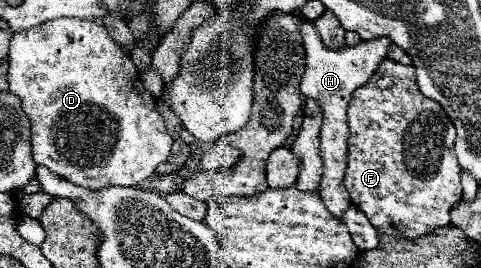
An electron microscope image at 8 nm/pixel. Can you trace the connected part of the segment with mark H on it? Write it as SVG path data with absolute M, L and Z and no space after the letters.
M301 18L301 36L303 36L303 46L305 46L305 74L301 78L299 90L305 98L313 98L321 104L323 108L323 126L321 126L321 156L323 156L323 180L319 188L319 196L323 198L327 210L343 220L345 210L349 208L349 196L347 190L343 188L343 172L347 168L347 138L349 138L349 126L347 126L347 106L349 98L355 88L363 86L369 78L371 72L377 70L381 60L387 56L387 48L391 40L387 38L377 38L369 42L361 42L353 48L345 50L327 50L323 42L319 40L319 34L315 32L313 22Z

